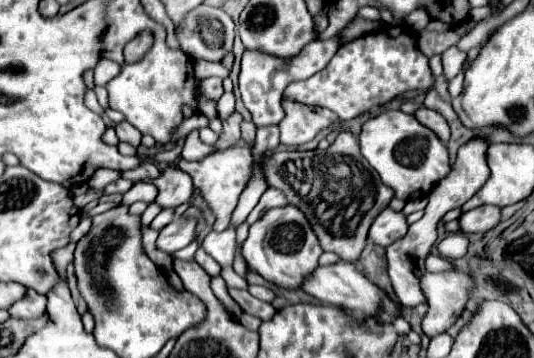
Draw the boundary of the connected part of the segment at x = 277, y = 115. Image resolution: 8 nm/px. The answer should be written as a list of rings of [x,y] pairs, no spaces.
[[[329,38],[329,40],[313,40],[307,44],[307,48],[303,48],[303,52],[299,52],[299,56],[291,58],[291,60],[279,60],[271,54],[259,52],[259,50],[245,50],[243,58],[241,58],[241,74],[239,74],[239,92],[241,92],[241,100],[245,104],[245,108],[253,114],[253,122],[255,124],[279,124],[285,116],[283,108],[279,106],[281,102],[281,94],[283,88],[287,88],[289,82],[293,80],[307,80],[313,74],[321,72],[329,60],[335,56],[339,48],[339,38]]]

